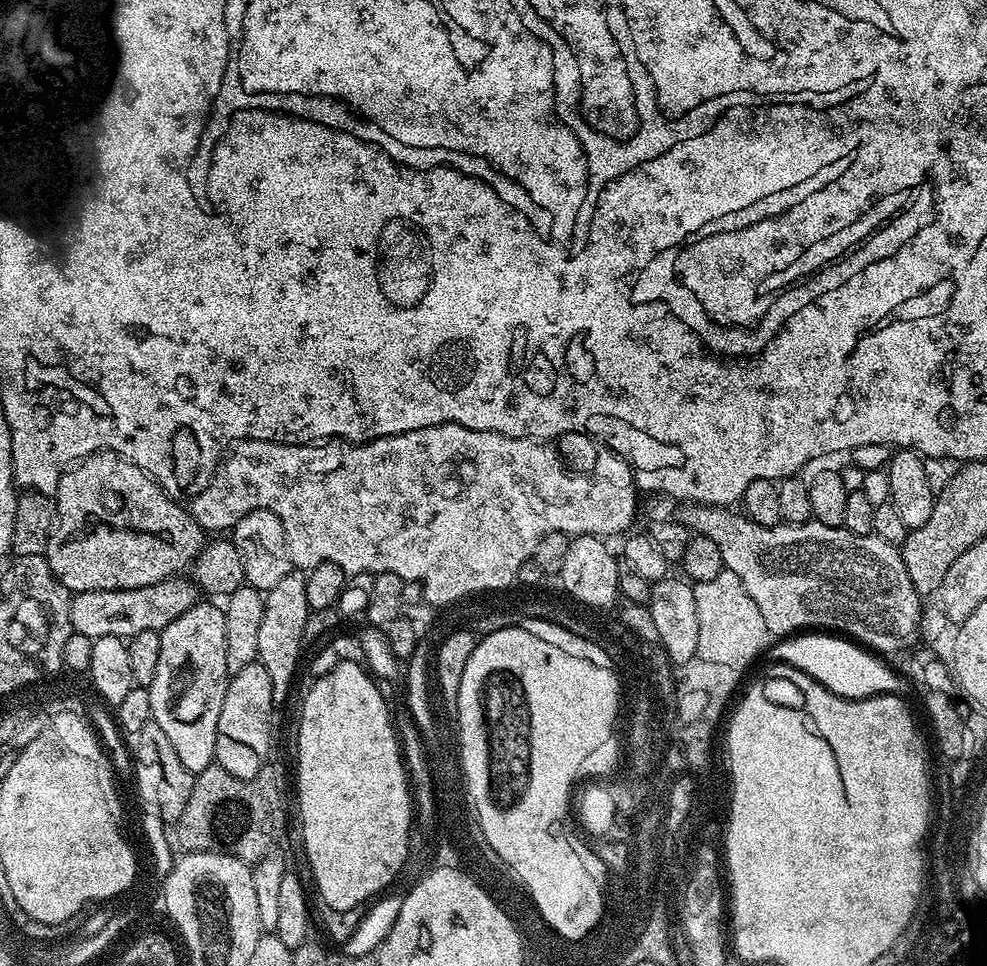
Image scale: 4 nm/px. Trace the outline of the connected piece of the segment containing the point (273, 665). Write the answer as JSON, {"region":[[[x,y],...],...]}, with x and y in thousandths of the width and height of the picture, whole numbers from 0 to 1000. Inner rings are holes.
{"region":[[[297,590],[267,617],[265,648],[261,652],[261,686],[270,689],[274,710],[278,714],[278,730],[284,731],[292,720],[292,711],[300,700],[300,686],[304,683],[304,666],[309,666],[314,645],[314,630],[310,623],[309,593]]]}

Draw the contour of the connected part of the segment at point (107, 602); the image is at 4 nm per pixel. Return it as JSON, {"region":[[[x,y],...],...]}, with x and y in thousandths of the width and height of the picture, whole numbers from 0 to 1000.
{"region":[[[171,598],[136,611],[87,611],[76,614],[71,627],[73,653],[87,656],[94,663],[104,658],[132,660],[144,652],[165,654],[176,640],[184,640],[201,623],[201,610],[194,599]]]}

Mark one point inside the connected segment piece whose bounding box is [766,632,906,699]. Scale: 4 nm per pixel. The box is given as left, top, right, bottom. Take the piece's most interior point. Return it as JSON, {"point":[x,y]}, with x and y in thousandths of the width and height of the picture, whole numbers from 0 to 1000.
{"point":[858,693]}

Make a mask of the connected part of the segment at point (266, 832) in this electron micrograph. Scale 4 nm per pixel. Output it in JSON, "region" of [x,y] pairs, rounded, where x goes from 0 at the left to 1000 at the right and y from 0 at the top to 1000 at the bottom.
{"region":[[[216,789],[209,797],[198,800],[188,839],[184,839],[184,847],[180,847],[176,854],[176,870],[186,877],[187,883],[224,882],[248,892],[258,892],[277,881],[276,873],[285,869],[289,852],[288,799],[279,789],[268,791],[257,805],[237,805],[237,801]]]}

